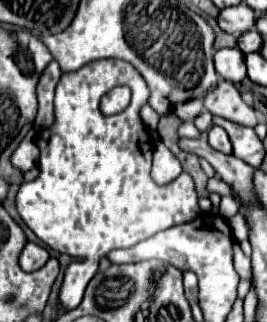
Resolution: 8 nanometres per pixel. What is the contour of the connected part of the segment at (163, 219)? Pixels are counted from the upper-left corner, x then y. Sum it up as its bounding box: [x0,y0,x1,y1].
[17,60,201,260]

